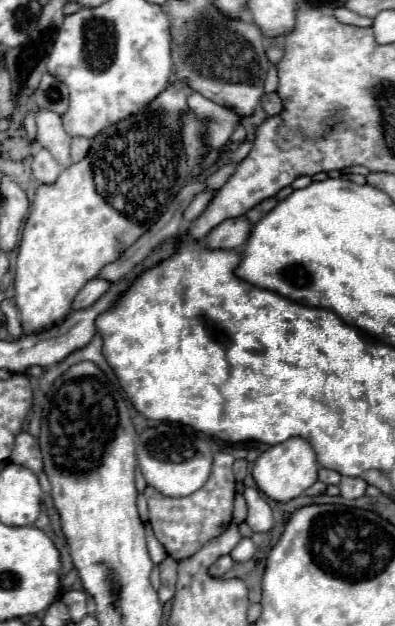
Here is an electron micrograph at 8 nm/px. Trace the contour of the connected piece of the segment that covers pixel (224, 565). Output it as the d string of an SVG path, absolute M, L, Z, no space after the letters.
M222 555L222 557L208 569L208 573L210 573L212 577L222 577L226 571L230 571L232 565L234 565L232 557L230 557L230 555Z

